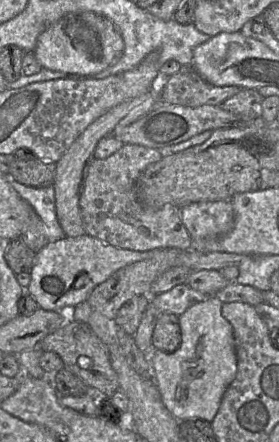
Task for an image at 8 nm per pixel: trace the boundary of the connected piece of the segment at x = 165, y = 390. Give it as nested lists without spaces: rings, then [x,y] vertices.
[[[211,295],[206,300],[192,305],[178,316],[181,343],[174,352],[165,353],[150,348],[151,377],[158,388],[163,404],[178,421],[195,418],[211,423],[218,412],[224,392],[236,376],[237,358],[233,329],[231,324],[222,316],[222,304],[216,296]]]

